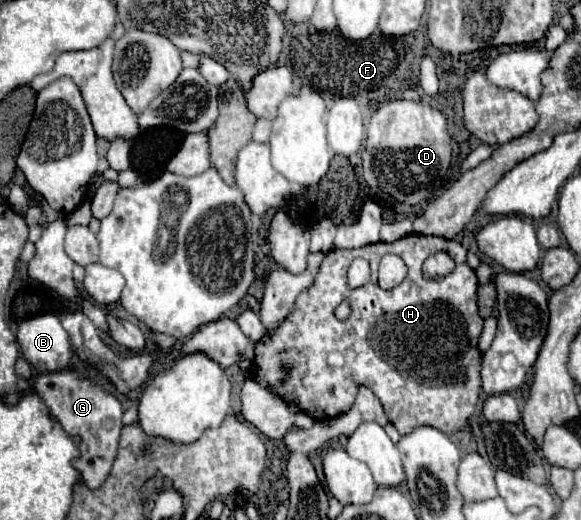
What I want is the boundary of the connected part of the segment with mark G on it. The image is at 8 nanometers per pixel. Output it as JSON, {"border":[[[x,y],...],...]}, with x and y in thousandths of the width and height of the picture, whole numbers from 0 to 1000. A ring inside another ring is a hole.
{"border":[[[131,710],[76,717],[59,737],[62,737],[62,752],[69,752],[76,775],[83,779],[90,798],[103,806],[107,821],[117,833],[141,840],[138,852],[141,879],[131,883],[127,898],[141,910],[141,925],[155,940],[169,940],[186,917],[193,890],[200,883],[200,863],[210,825],[210,775],[203,771],[200,760],[179,752],[155,721],[138,717]]]}

